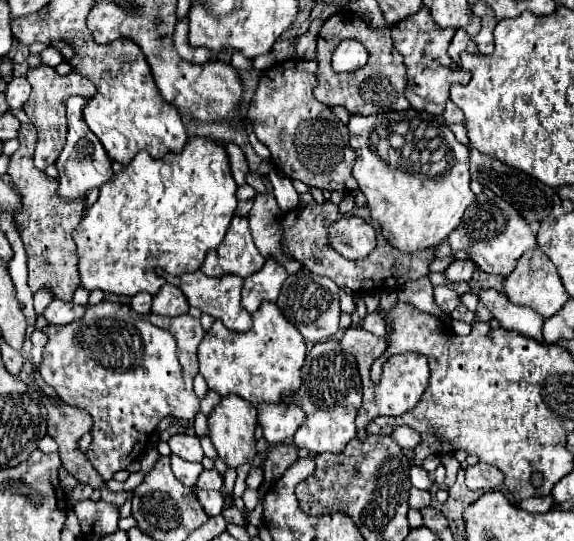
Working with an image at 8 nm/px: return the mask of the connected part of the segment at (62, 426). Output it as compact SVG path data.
M42 393L40 399L42 399L42 403L44 403L46 409L48 409L48 435L58 443L58 453L60 453L60 459L62 459L62 465L66 467L66 471L68 471L72 477L76 477L78 483L90 485L92 489L98 489L102 501L112 503L112 505L116 505L116 507L124 505L126 499L128 499L128 493L126 493L126 491L110 491L110 489L106 487L106 481L98 475L98 471L94 471L92 463L86 459L86 455L84 455L84 453L80 451L80 447L78 447L80 437L90 431L90 415L88 415L86 411L82 411L82 409L76 409L76 407L70 407L70 405L58 401L58 399L52 399L52 397L48 397L46 393Z

